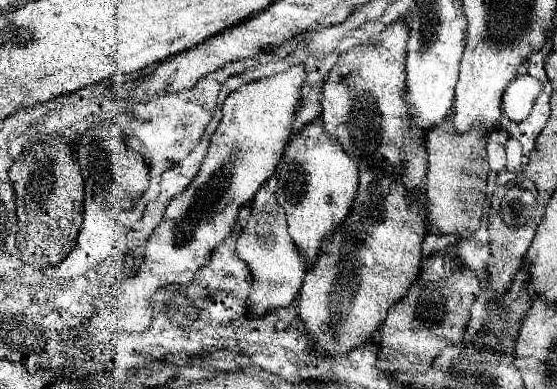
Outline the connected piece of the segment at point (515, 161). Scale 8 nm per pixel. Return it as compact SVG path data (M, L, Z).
M509 137L505 147L507 147L507 171L519 173L521 171L521 143Z

